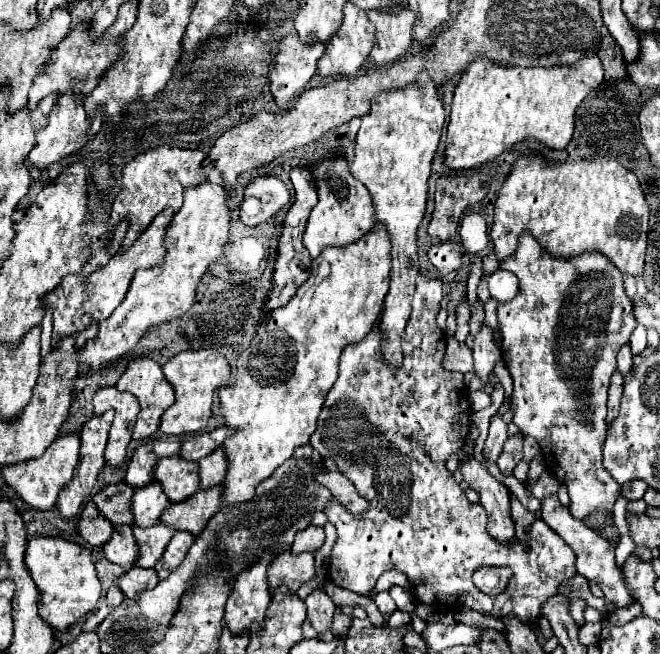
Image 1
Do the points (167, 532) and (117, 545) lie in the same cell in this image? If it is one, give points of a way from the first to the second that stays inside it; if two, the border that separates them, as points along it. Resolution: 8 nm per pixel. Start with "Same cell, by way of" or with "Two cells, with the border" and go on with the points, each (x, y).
Two cells, with the border (132, 525), (135, 541), (137, 541), (137, 545), (139, 546), (139, 556), (137, 557), (135, 566)

